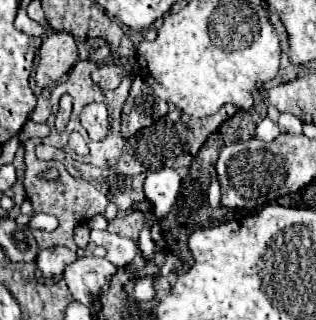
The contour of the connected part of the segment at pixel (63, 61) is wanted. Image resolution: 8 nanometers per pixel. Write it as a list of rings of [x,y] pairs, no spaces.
[[[53,32],[51,36],[47,36],[39,54],[41,60],[35,74],[37,86],[55,86],[79,60],[77,44],[67,32]]]

